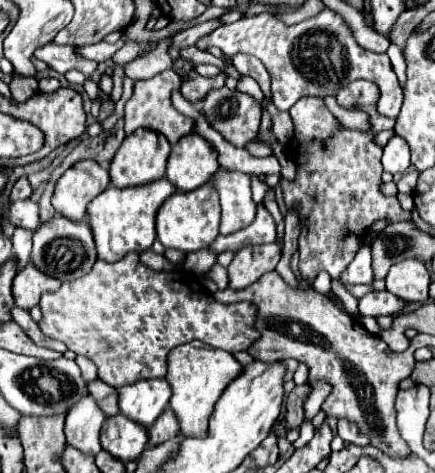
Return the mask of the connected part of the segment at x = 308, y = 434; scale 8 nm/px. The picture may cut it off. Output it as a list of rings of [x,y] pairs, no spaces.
[[[303,422],[303,426],[301,426],[301,436],[293,442],[293,448],[303,448],[303,446],[313,438],[313,434],[315,434],[313,424],[311,424],[311,422]]]

